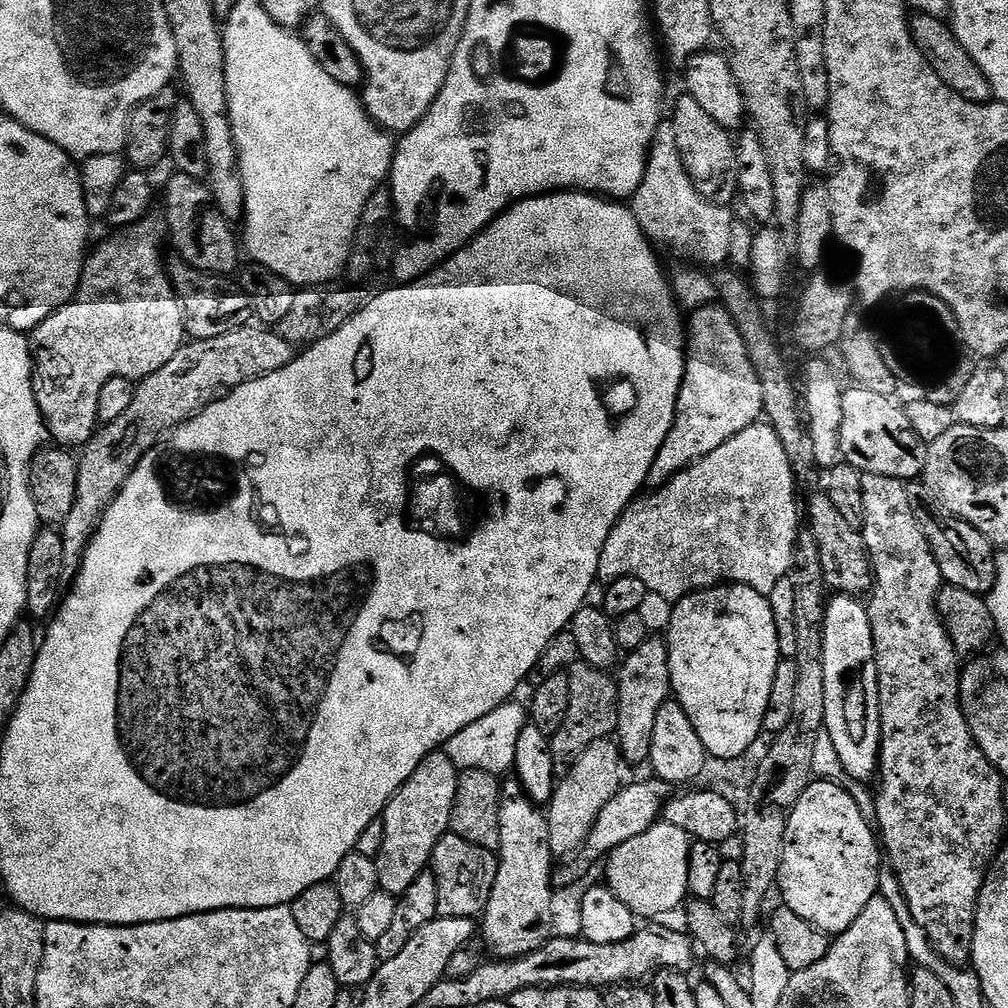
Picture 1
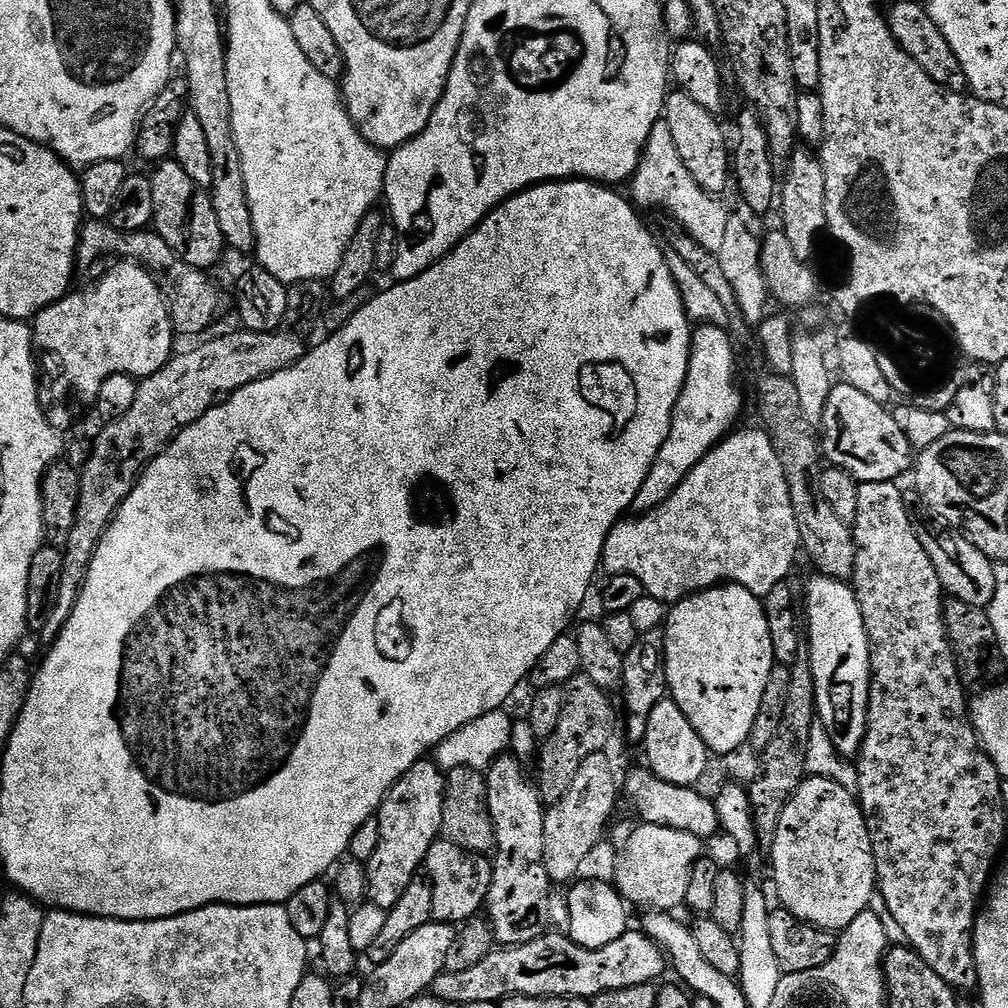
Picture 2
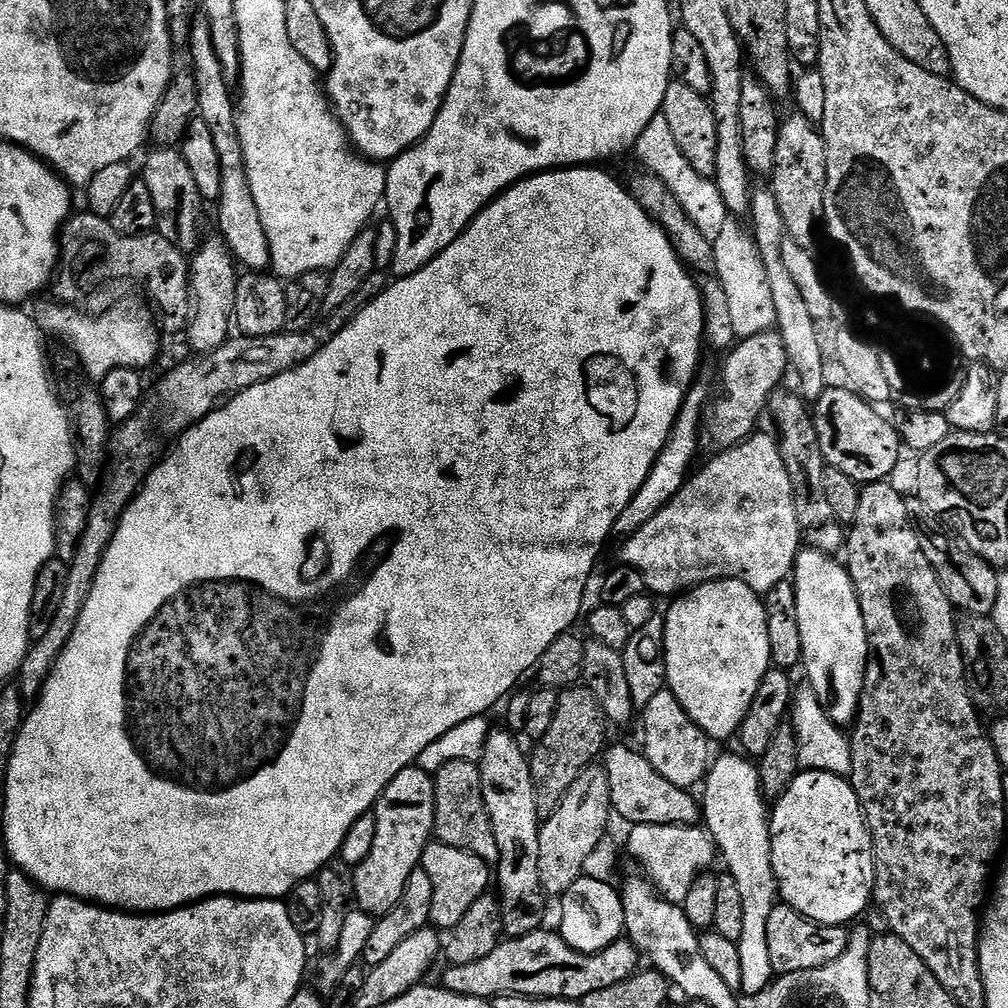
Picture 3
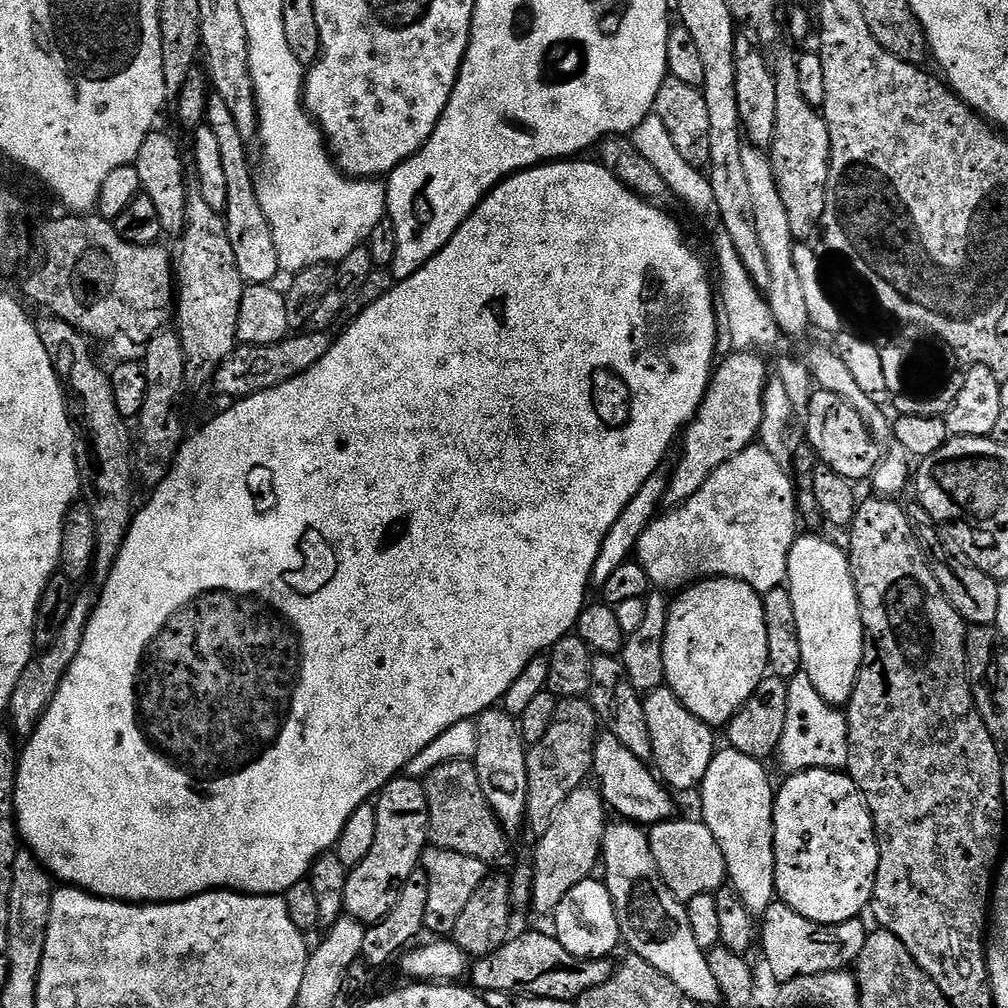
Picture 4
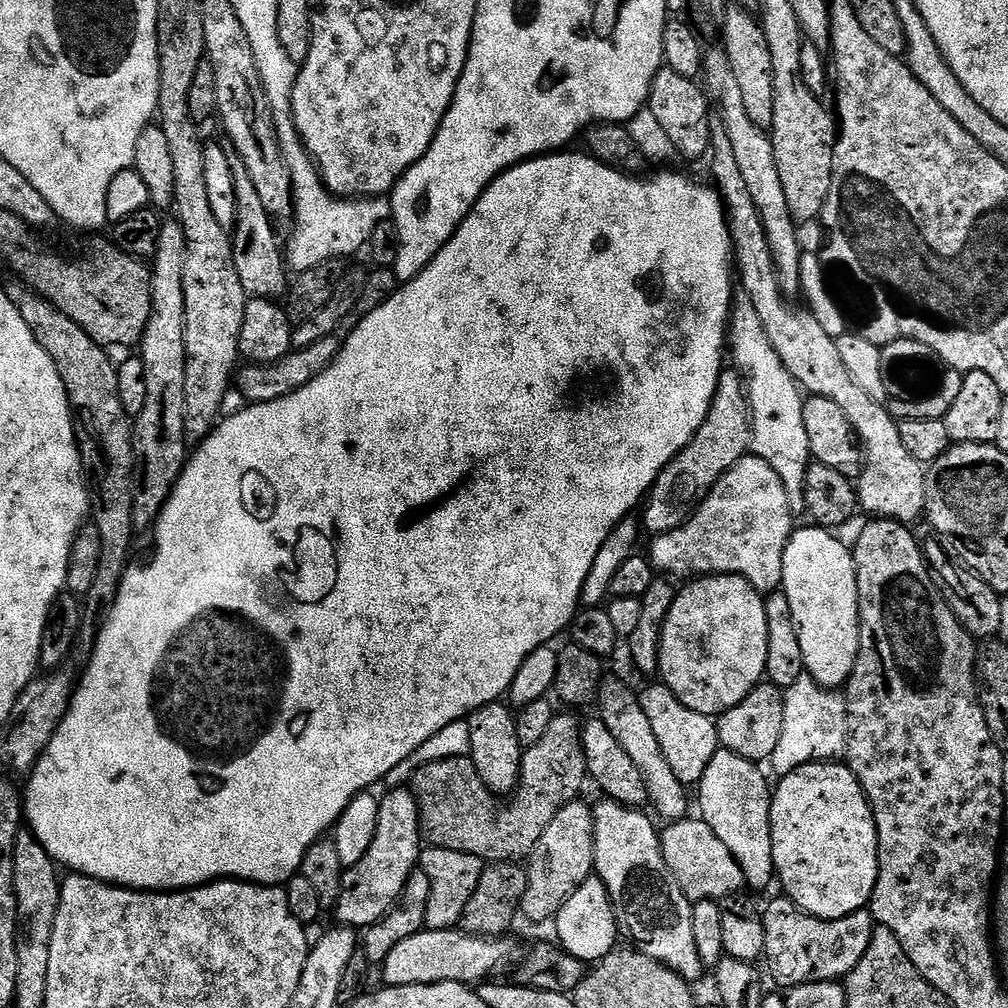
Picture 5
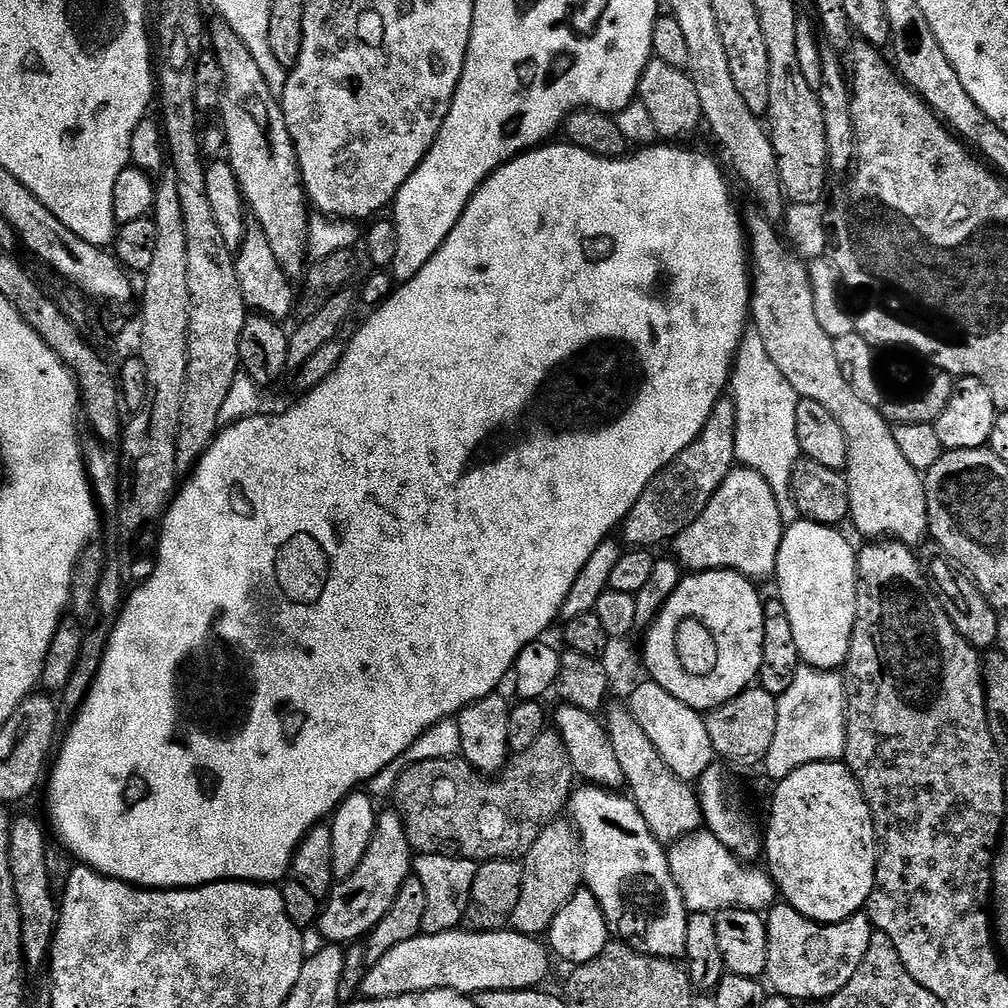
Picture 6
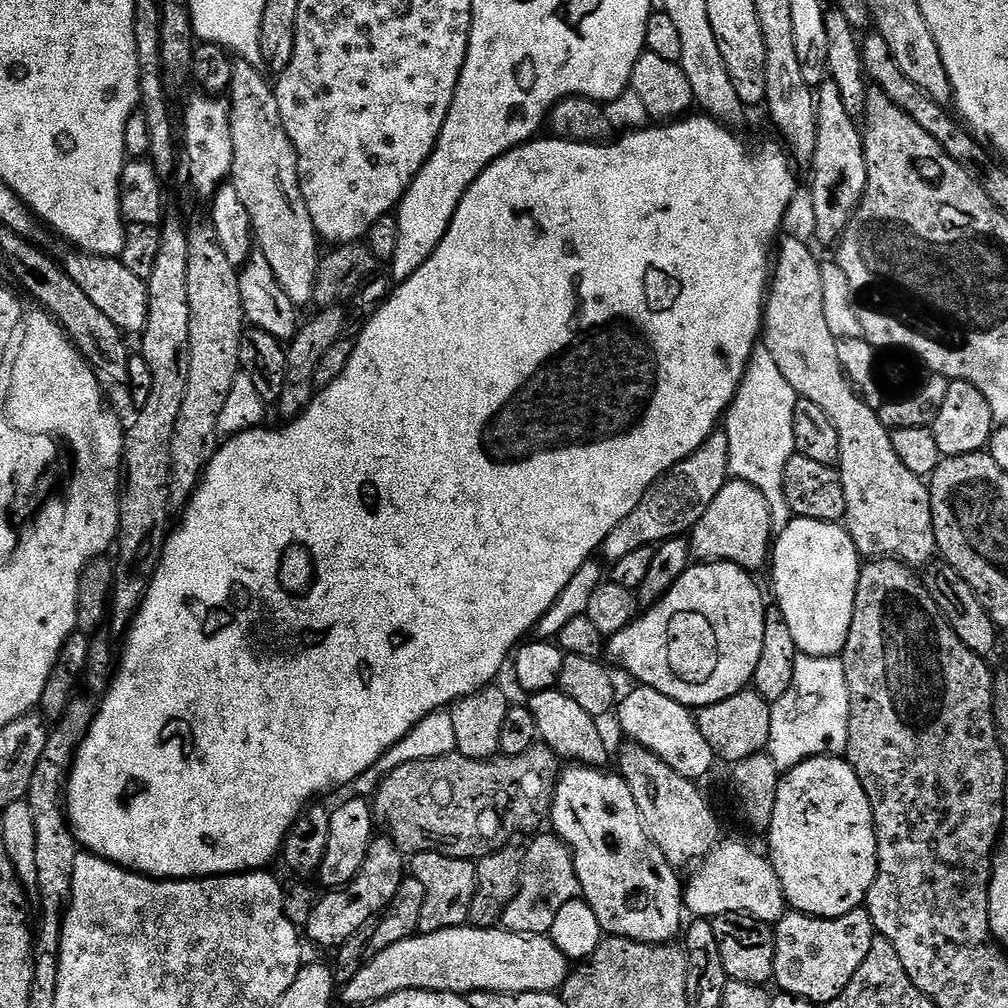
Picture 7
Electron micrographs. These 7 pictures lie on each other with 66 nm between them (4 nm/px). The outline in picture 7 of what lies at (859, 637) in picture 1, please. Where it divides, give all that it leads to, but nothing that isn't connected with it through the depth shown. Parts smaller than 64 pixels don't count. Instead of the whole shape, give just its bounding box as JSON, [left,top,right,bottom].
[770,518,862,656]

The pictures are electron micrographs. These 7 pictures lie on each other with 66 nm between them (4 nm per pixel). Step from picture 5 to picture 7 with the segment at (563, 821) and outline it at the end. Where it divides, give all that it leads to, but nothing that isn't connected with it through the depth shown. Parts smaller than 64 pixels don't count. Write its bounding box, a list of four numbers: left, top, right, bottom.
[502,834,580,936]

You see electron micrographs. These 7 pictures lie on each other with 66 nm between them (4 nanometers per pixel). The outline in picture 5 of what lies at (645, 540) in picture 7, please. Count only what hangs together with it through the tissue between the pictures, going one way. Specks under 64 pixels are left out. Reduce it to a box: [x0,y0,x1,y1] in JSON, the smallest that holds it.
[643,371,752,537]

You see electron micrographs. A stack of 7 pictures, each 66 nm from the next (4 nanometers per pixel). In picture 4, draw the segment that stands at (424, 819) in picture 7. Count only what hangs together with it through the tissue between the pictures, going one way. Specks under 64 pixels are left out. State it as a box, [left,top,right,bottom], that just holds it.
[423,698,602,866]

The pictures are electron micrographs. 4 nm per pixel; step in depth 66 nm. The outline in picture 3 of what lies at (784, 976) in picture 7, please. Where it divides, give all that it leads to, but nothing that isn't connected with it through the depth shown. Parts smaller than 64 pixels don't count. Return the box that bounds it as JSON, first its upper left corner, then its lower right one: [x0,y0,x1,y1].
[767,902,849,976]

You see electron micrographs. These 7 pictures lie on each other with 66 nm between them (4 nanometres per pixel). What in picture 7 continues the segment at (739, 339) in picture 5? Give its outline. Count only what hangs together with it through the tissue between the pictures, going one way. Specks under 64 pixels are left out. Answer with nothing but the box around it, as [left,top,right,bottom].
[724,348,799,535]

